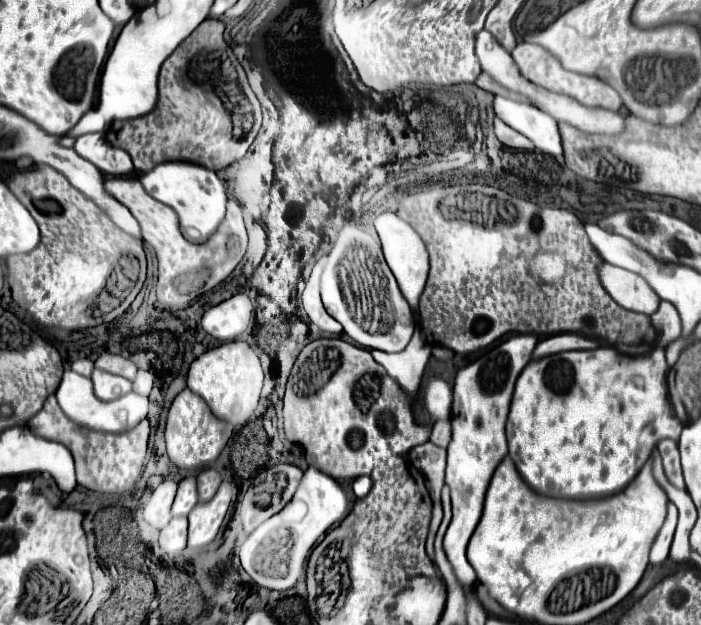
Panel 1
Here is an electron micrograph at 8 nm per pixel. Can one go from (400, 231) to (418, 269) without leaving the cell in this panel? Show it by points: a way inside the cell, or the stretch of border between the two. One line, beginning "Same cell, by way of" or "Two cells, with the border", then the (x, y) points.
Same cell, by way of (405, 250)

